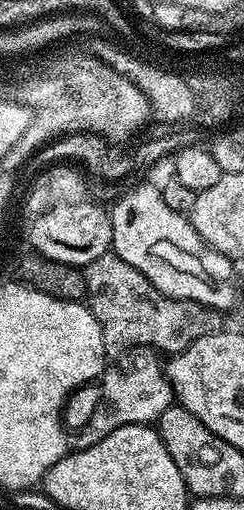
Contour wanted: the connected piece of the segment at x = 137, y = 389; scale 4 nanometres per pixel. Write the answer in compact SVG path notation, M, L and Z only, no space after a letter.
M141 353L137 357L138 359L130 367L125 367L122 371L117 367L110 366L102 374L99 380L101 400L98 401L97 408L90 413L89 420L78 429L76 450L82 451L91 445L99 445L99 441L103 441L103 437L107 437L107 433L111 433L123 425L152 424L174 402L173 387L169 383L166 368L162 364L160 367L152 359L152 357L154 358L152 354Z

